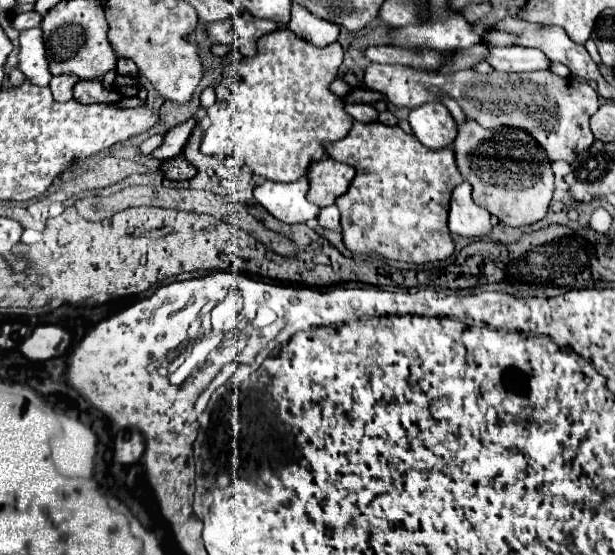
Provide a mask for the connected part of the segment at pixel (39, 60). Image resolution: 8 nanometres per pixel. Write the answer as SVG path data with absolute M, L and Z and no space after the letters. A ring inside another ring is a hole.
M29 28L21 32L21 52L19 52L19 68L37 86L49 86L51 72L49 60L43 44L41 28Z

